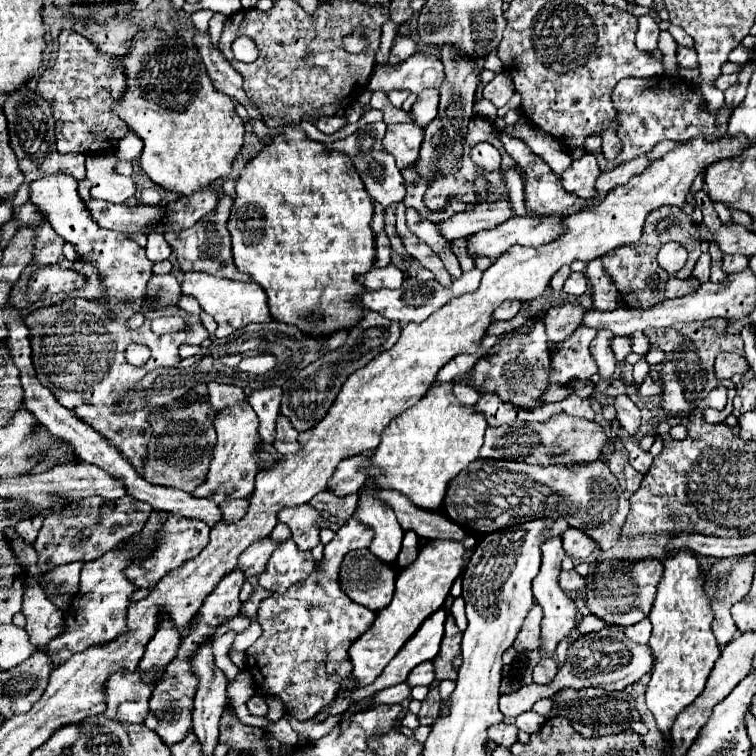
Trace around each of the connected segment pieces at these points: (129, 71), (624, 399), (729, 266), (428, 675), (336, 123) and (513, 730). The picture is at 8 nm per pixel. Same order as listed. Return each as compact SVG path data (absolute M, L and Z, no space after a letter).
M153 28L133 36L127 46L129 52L119 56L119 66L127 76L127 88L113 110L123 122L127 122L131 132L143 140L143 152L139 158L143 172L157 186L181 196L209 188L217 178L229 176L231 164L243 146L243 120L237 116L233 100L213 88L193 42L187 42L177 32Z
M621 394L615 398L615 410L617 410L617 420L621 422L621 426L633 436L639 432L641 426L641 412L639 408L631 402L629 396Z
M725 254L723 256L723 272L737 272L747 266L747 256L743 254Z
M427 660L427 662L421 662L407 678L407 684L409 686L429 686L431 682L435 680L435 668L433 668L433 662Z
M325 116L325 118L321 118L315 126L317 126L323 134L335 134L335 132L341 130L345 124L347 124L347 120L341 118L341 116Z
M497 724L489 728L489 740L493 740L497 746L511 748L517 742L517 726L515 724Z

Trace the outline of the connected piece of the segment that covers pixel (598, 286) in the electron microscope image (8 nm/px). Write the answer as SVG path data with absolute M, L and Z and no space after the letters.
M591 260L585 268L587 282L591 284L591 300L593 300L593 310L599 312L611 312L621 308L623 304L619 302L619 292L611 280L609 274L605 274L605 268L601 260Z

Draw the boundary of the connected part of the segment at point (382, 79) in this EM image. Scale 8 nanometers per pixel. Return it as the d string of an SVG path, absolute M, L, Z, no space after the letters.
M417 52L395 66L377 66L369 80L369 90L409 90L423 92L427 88L439 88L443 78L443 64L435 54Z

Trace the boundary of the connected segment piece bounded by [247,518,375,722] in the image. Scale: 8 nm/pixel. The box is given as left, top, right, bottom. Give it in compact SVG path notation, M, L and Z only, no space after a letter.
M349 518L325 546L321 562L317 562L307 580L293 584L283 596L271 594L259 604L257 622L263 634L247 648L247 670L263 696L279 698L289 708L287 714L301 722L333 702L339 688L357 686L351 676L353 666L347 650L371 628L375 614L343 594L339 588L339 566L349 550L369 548L371 540L373 532L365 524L355 522L355 518Z

